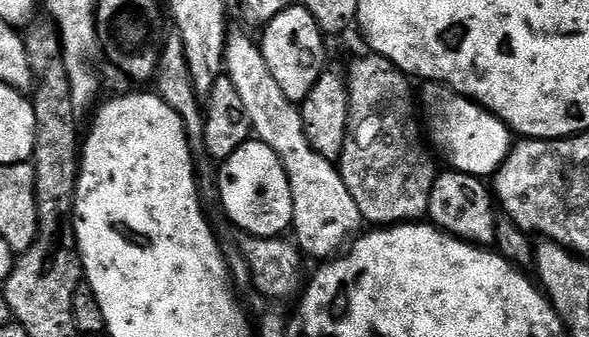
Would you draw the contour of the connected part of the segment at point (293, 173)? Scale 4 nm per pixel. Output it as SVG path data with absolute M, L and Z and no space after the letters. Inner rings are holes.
M236 31L225 40L224 70L239 93L243 93L247 109L251 109L256 138L275 149L276 155L287 169L293 199L292 230L298 246L308 256L311 254L321 259L319 261L328 260L336 256L342 250L341 245L360 230L358 227L363 223L361 210L343 181L338 166L320 155L312 145L300 106L291 102L287 93L283 93L279 81L275 81L271 69L267 69L267 61L258 40Z

